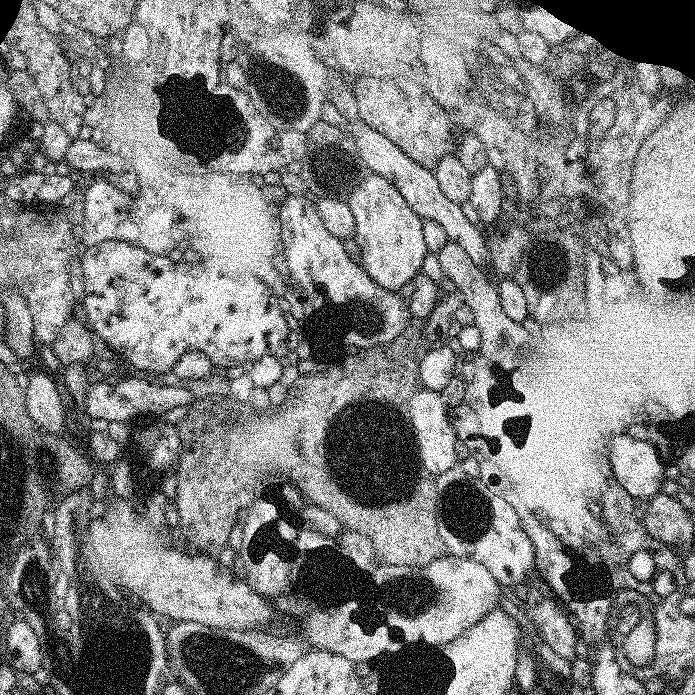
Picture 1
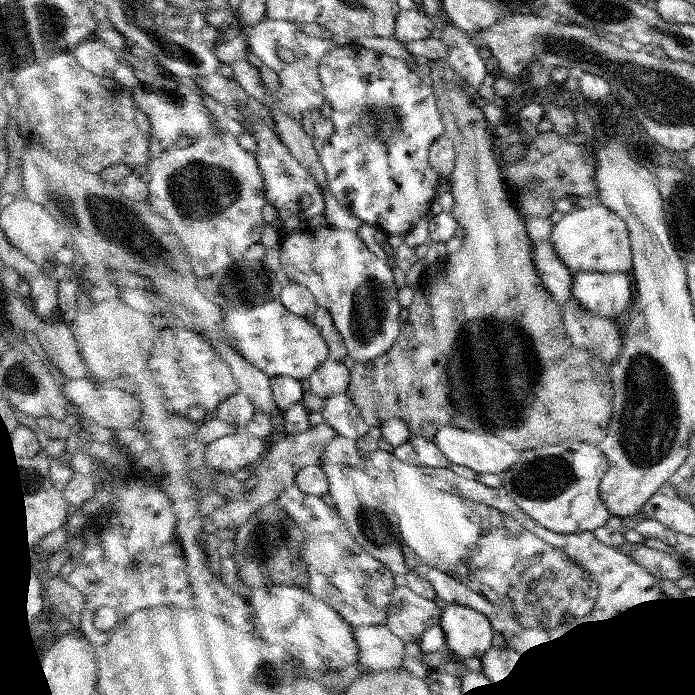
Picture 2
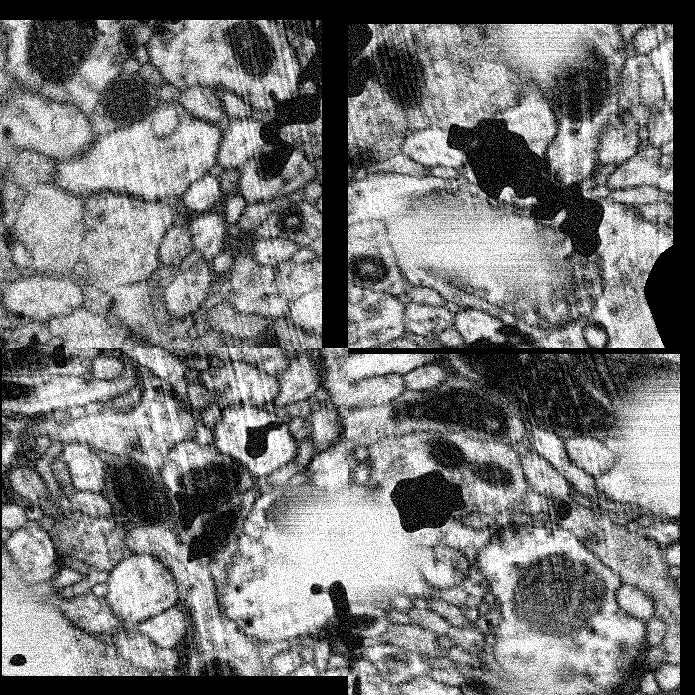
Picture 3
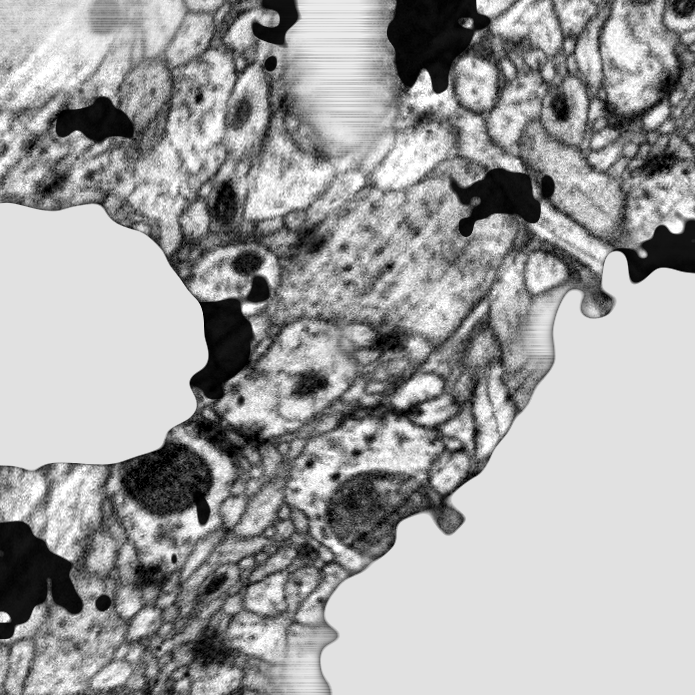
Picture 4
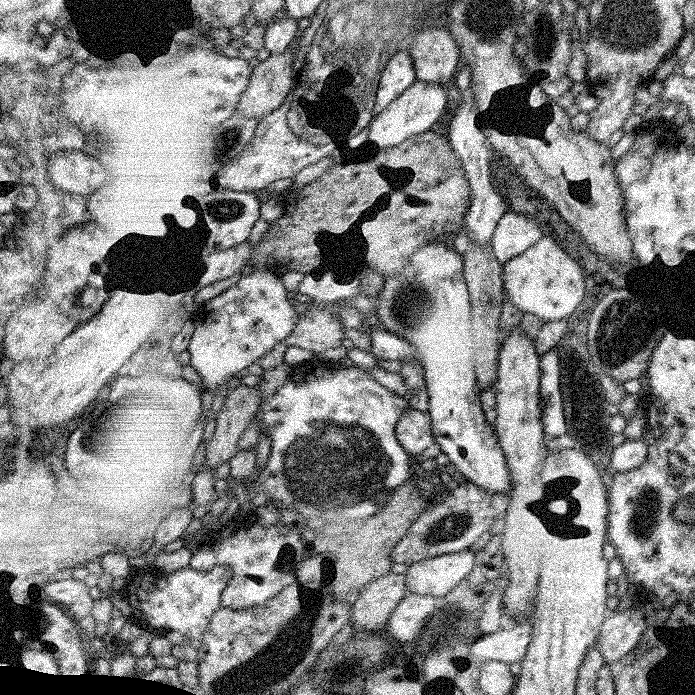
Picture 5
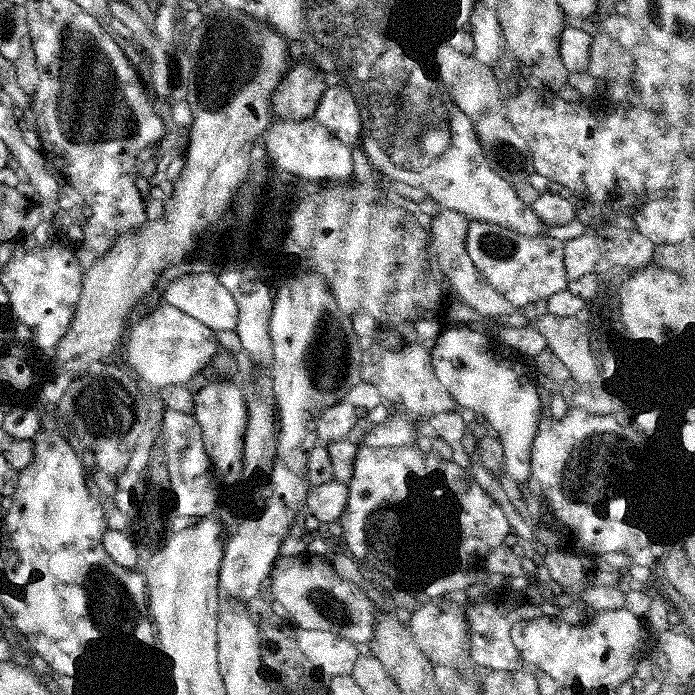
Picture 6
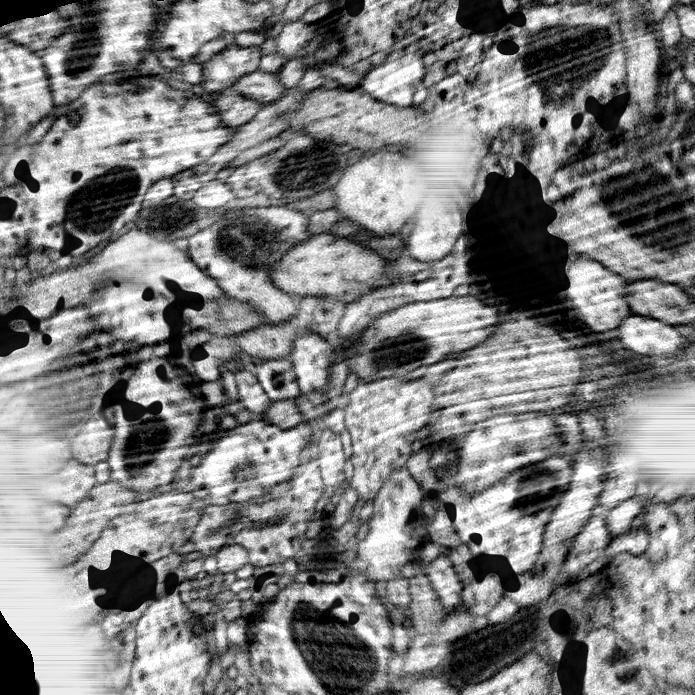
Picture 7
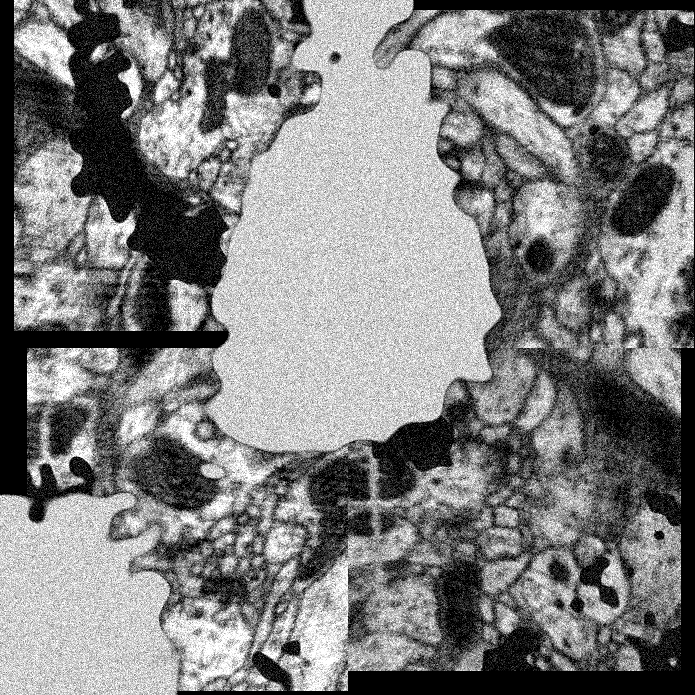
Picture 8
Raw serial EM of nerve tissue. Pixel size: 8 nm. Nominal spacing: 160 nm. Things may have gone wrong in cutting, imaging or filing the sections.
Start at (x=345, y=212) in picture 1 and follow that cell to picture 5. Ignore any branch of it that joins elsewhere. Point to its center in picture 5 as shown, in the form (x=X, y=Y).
(x=227, y=264)

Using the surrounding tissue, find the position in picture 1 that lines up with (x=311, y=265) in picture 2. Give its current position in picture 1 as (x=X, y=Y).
(x=314, y=236)

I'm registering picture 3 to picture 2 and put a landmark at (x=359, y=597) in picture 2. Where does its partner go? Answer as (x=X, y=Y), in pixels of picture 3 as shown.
(x=378, y=328)

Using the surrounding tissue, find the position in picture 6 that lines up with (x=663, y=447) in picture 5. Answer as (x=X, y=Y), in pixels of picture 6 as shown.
(x=82, y=545)

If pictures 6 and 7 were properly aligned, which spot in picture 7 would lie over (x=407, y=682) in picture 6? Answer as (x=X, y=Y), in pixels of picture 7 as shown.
(x=90, y=505)

